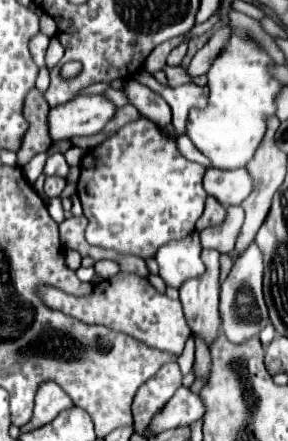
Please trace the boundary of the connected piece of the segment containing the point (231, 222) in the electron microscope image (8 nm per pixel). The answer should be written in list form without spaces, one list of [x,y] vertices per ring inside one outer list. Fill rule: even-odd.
[[[241,205],[229,207],[227,219],[223,221],[221,227],[211,227],[211,229],[199,231],[199,235],[201,235],[199,245],[201,245],[201,249],[215,247],[221,253],[229,253],[237,243],[241,227],[243,227],[243,207]]]

